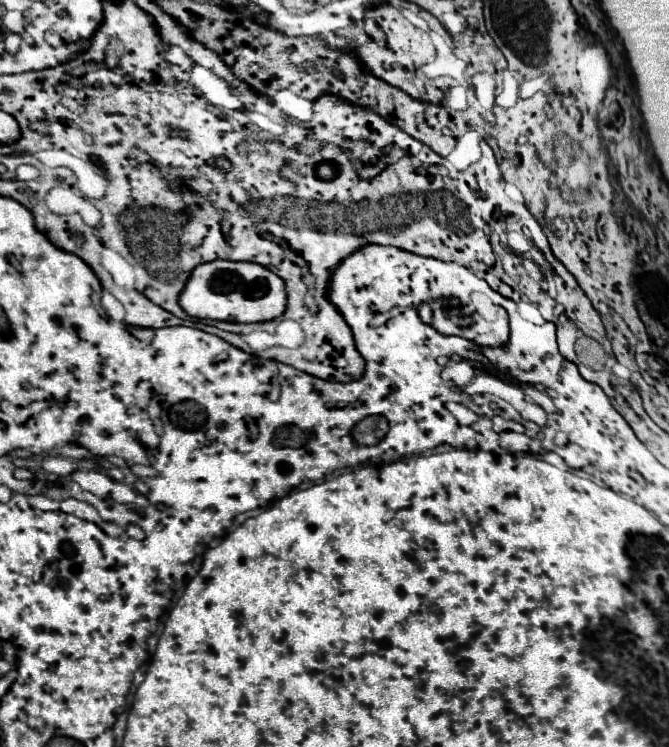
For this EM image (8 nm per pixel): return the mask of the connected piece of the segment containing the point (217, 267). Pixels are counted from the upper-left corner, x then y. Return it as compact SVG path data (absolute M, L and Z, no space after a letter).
M212 260L192 270L178 304L188 316L200 320L226 320L226 322L266 322L280 318L286 308L286 288L268 268L252 262Z

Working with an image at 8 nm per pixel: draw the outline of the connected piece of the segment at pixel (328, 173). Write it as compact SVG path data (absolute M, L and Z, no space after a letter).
M324 160L324 162L316 164L314 174L316 174L318 180L334 180L336 178L336 166L334 166L334 162Z

